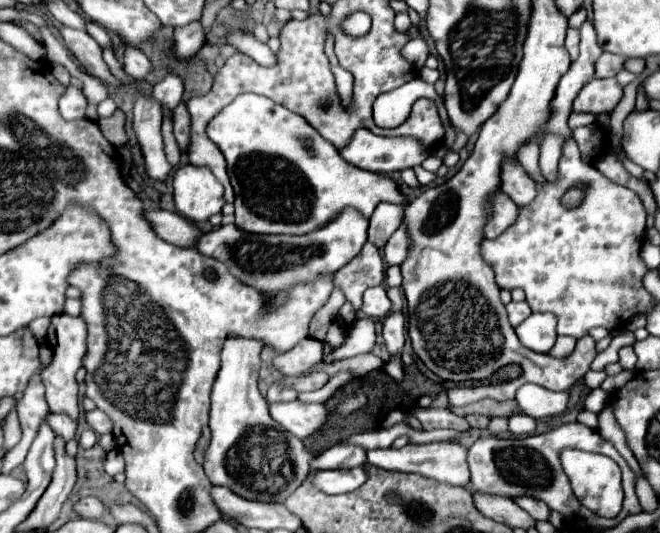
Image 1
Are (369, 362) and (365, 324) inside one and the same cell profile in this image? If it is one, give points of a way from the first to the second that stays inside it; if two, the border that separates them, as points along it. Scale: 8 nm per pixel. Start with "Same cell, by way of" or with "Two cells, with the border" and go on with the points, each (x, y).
Two cells, with the border (323, 362), (325, 365), (330, 365), (348, 358), (353, 358), (362, 354), (371, 353)

